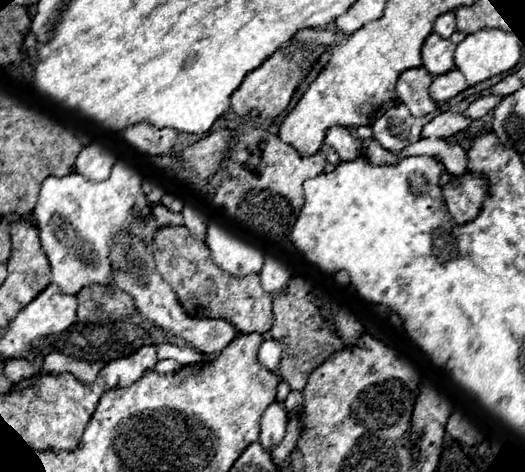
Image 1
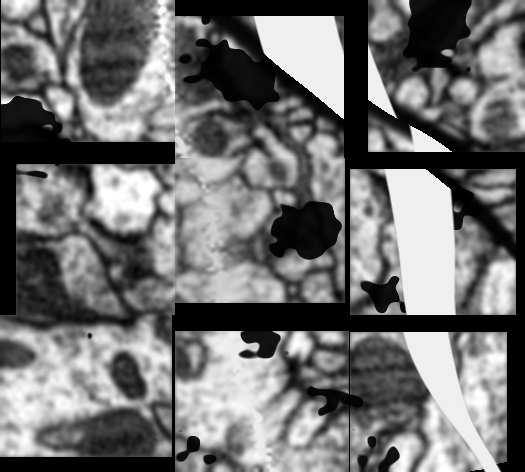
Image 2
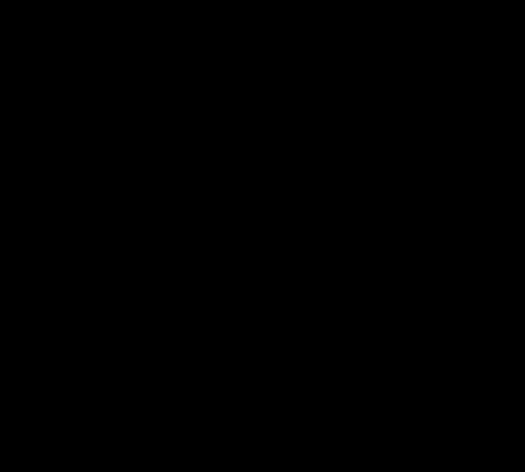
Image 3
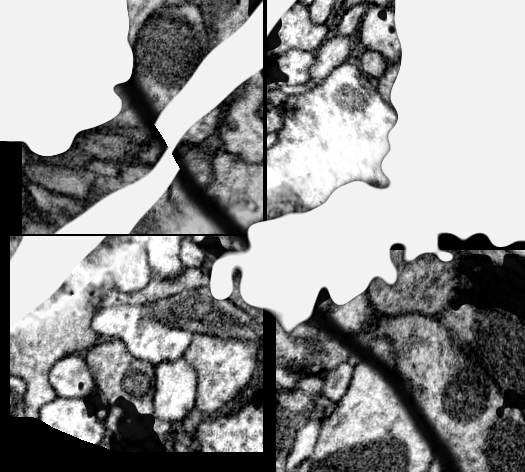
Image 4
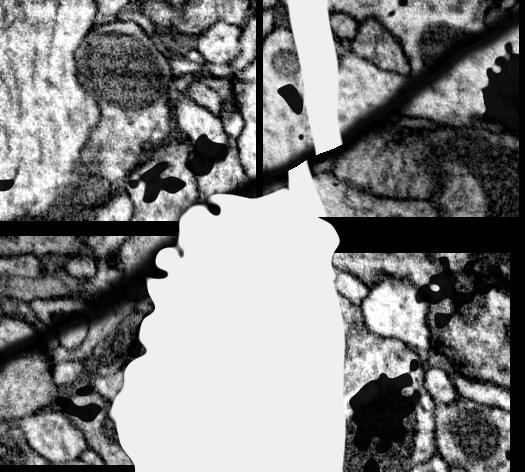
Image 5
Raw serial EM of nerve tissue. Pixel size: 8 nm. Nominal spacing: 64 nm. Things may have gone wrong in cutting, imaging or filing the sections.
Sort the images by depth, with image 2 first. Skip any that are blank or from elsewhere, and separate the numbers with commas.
2, 5, 4, 1

